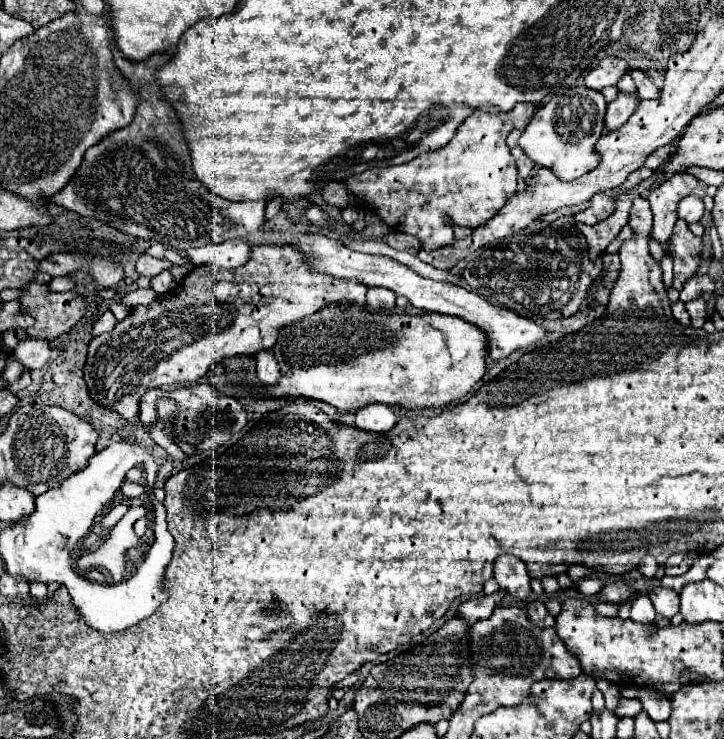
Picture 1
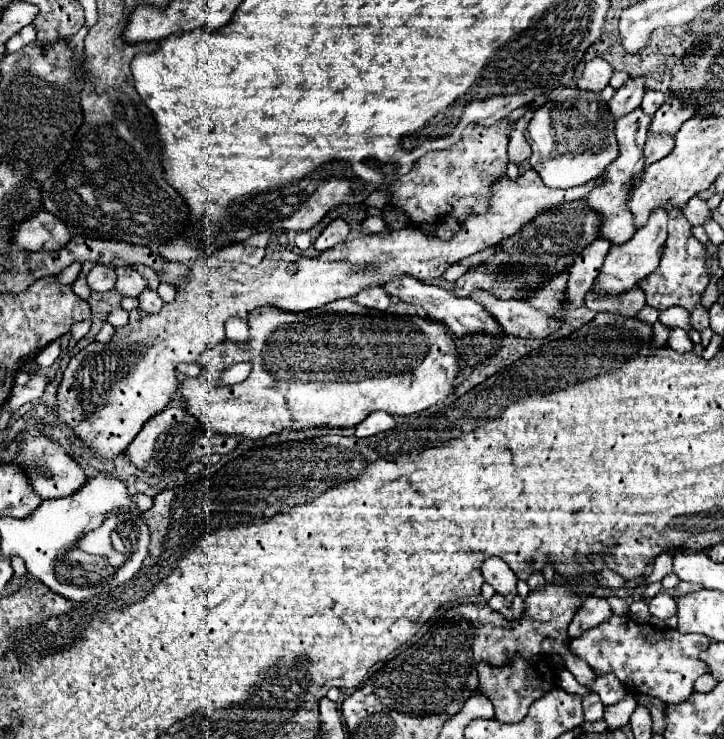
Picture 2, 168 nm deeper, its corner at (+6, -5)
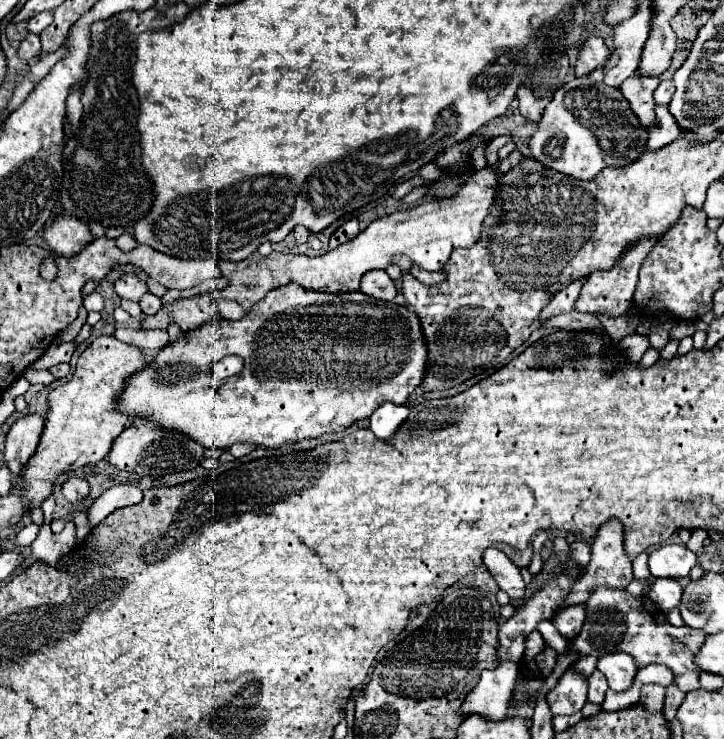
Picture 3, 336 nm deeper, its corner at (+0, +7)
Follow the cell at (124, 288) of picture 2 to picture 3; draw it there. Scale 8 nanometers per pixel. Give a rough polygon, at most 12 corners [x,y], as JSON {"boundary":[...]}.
{"boundary":[[129,272],[115,282],[115,292],[127,300],[141,300],[147,284]]}

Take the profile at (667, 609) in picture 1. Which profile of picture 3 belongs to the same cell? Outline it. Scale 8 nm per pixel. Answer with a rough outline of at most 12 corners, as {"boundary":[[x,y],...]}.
{"boundary":[[655,580],[649,598],[661,610],[679,606],[677,580]]}

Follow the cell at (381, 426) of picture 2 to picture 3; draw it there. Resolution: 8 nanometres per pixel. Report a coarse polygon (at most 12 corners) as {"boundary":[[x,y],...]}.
{"boundary":[[381,404],[369,428],[381,440],[393,436],[409,416],[407,406]]}

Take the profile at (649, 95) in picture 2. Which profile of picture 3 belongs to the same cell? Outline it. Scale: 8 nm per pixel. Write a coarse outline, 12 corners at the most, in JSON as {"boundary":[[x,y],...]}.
{"boundary":[[661,80],[653,98],[657,104],[669,104],[675,92],[671,80]]}

